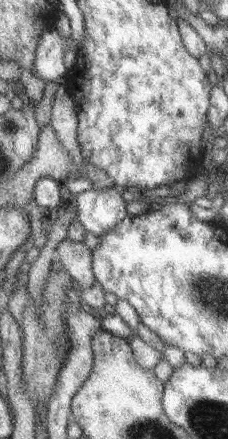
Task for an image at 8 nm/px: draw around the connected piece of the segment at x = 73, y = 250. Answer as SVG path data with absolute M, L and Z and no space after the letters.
M64 239L57 244L56 254L59 257L63 269L69 273L73 281L81 285L81 289L93 287L94 278L91 261L93 250L83 242Z

